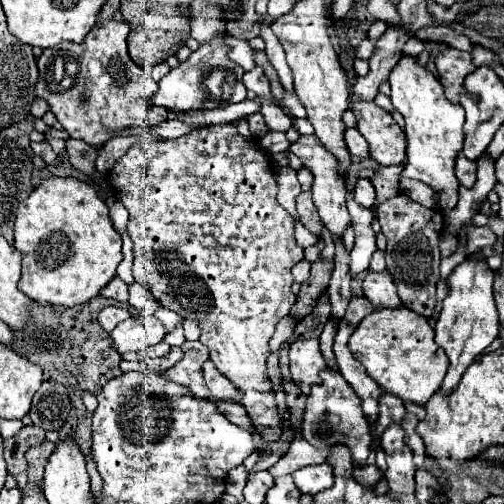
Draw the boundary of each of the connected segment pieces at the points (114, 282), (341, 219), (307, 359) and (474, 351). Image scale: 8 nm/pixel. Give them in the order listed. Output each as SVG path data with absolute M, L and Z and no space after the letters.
M116 276L110 280L110 284L106 288L102 288L100 292L104 298L114 298L118 302L128 302L128 286Z
M300 136L300 140L290 146L290 150L302 162L306 162L306 166L310 166L310 170L314 170L314 186L312 186L314 206L318 208L320 220L330 230L330 234L336 238L342 238L350 224L350 214L346 210L346 186L344 186L344 180L338 178L334 158L330 158L330 154L326 154L326 150L322 150L322 144L314 136Z
M298 340L290 346L290 378L302 390L302 394L308 394L310 388L320 382L320 372L324 368L326 362L322 358L318 340Z
M476 256L466 258L450 274L450 280L448 280L450 294L442 302L442 312L434 326L436 344L442 346L450 358L446 378L440 386L440 392L444 396L448 396L458 386L464 370L498 336L498 312L492 298L492 280L494 280L494 272L490 270L490 266L486 264L486 260L478 260Z

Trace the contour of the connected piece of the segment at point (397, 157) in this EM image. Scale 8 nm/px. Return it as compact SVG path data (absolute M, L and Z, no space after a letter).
M356 102L352 104L352 112L358 118L358 132L368 140L370 144L370 156L380 166L394 166L394 164L406 164L406 134L396 124L390 112L376 106L376 102Z

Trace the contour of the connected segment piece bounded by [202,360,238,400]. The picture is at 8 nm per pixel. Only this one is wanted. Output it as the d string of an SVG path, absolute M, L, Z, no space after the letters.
M206 360L206 362L202 364L202 372L204 372L206 386L210 388L210 392L212 392L214 398L238 400L238 390L234 390L234 384L232 384L226 376L222 376L210 360Z

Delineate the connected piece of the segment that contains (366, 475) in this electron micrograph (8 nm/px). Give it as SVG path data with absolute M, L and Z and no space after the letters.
M368 464L364 468L354 466L354 478L364 486L374 486L382 478L382 470L376 464Z

